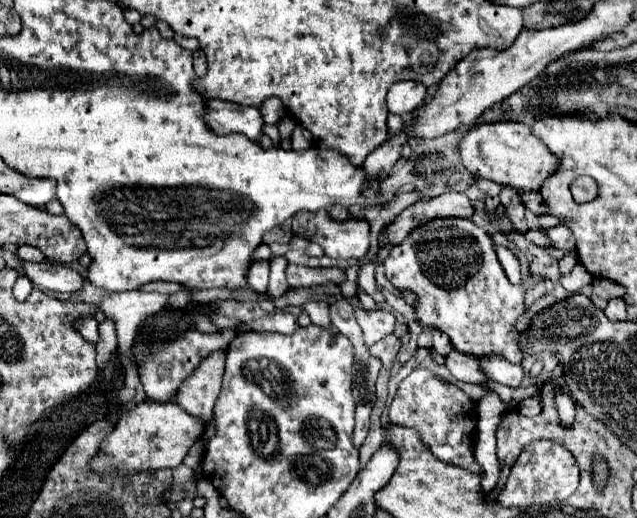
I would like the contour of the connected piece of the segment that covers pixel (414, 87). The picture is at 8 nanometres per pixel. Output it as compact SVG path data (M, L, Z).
M399 81L387 93L387 109L395 115L411 113L421 107L427 97L427 87L419 81Z

